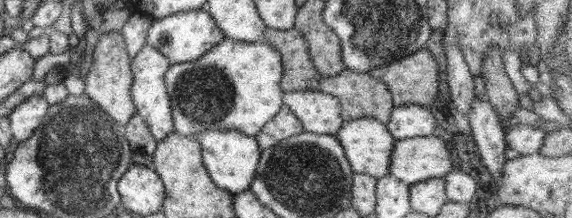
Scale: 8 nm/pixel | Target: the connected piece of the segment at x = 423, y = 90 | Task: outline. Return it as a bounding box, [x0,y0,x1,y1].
[368,48,439,107]

